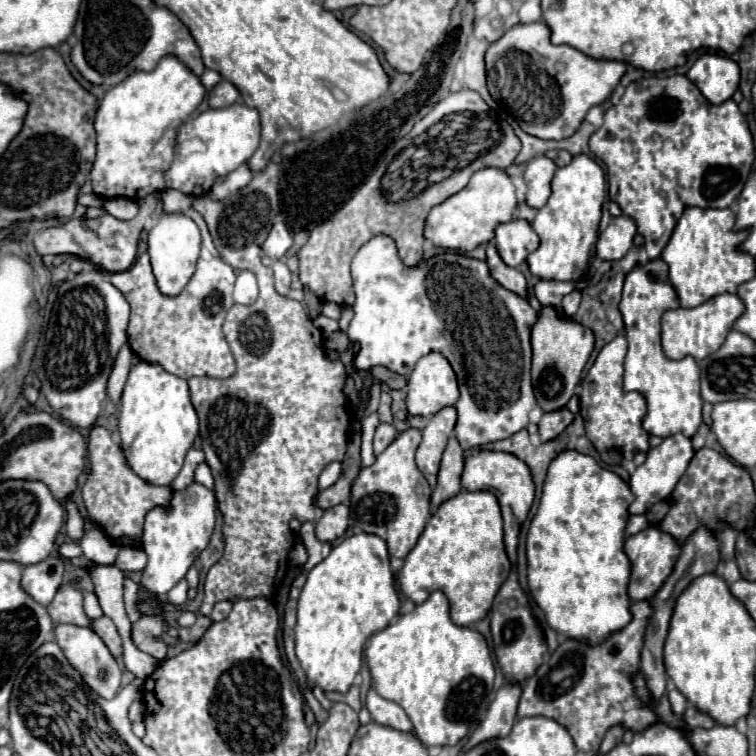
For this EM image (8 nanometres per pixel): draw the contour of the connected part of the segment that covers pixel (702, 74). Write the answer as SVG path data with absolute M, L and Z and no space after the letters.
M703 54L687 72L711 104L723 104L739 86L739 66L727 56Z

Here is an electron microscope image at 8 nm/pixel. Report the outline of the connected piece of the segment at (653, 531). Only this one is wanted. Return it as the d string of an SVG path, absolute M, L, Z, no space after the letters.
M649 526L633 536L629 536L625 540L625 554L631 560L631 582L629 582L629 598L633 602L637 600L647 600L655 594L655 590L659 590L659 586L663 586L663 582L667 580L667 576L671 574L681 548L679 542L675 542L675 538L671 538L671 534L663 534L663 530L659 530L659 526Z

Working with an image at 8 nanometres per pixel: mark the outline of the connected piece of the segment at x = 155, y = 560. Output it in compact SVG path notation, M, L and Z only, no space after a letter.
M193 482L189 488L173 494L171 508L153 508L145 516L143 530L143 550L147 554L147 566L141 572L141 588L153 596L167 594L181 578L185 578L189 566L201 554L201 550L209 544L215 526L215 510L217 500L215 492L205 488L203 484Z

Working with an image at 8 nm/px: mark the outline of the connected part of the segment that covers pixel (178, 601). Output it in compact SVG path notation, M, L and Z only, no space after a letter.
M181 580L181 582L167 594L167 600L169 600L173 606L181 606L181 604L187 602L187 590L189 590L187 580Z

